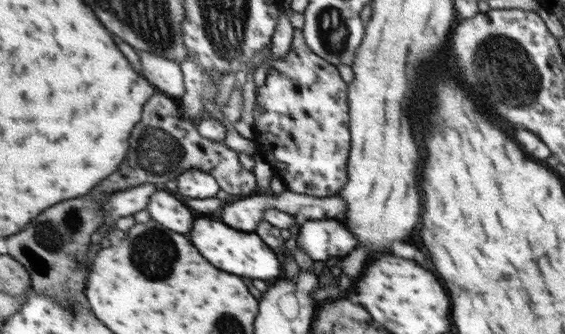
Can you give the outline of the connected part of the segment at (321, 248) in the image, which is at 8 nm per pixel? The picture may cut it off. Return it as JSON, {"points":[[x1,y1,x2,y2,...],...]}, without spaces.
{"points":[[338,219,312,220,301,225,296,243,312,261,325,262,332,257,349,256,358,247,358,237,352,229,344,226,344,222]]}

